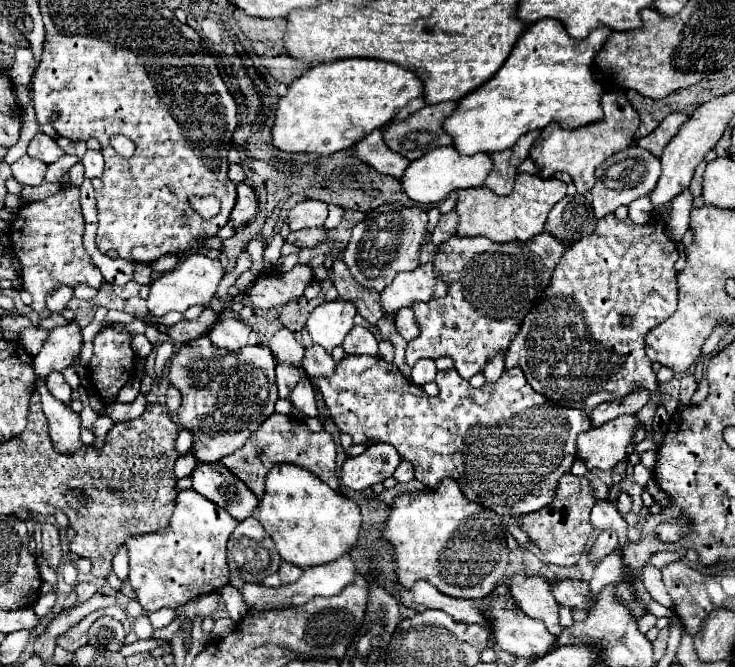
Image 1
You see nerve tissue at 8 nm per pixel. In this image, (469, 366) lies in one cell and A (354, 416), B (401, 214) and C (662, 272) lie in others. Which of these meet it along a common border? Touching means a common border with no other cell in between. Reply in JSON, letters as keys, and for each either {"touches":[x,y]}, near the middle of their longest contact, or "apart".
{"A":{"touches":[460,374]},"B":{"touches":[418,253]},"C":{"touches":[539,300]}}

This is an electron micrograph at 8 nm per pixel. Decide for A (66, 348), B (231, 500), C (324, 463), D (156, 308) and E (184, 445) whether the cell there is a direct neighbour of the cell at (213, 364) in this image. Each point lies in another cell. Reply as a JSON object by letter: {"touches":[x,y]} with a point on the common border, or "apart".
{"A":"apart","B":{"touches":[209,462]},"C":{"touches":[248,438]},"D":"apart","E":{"touches":[190,434]}}

